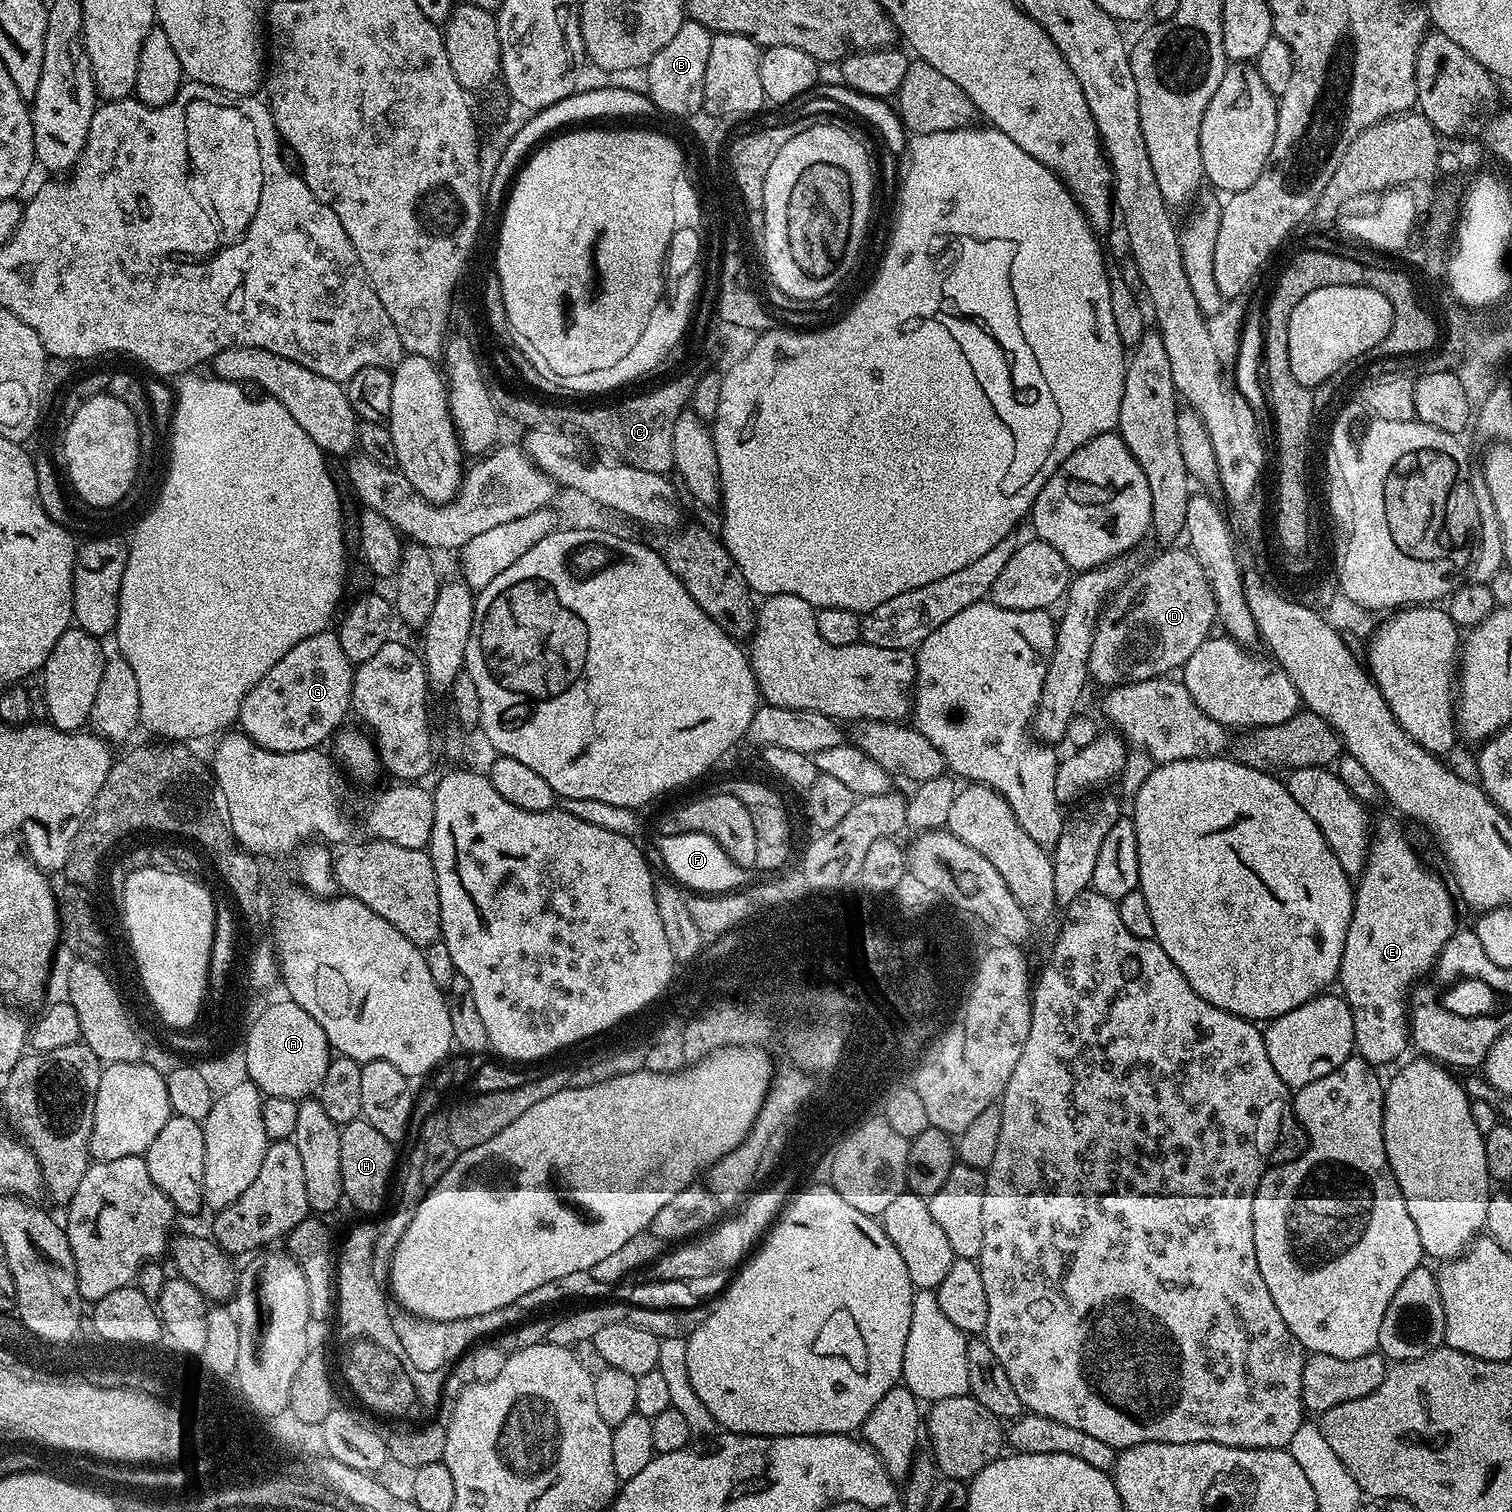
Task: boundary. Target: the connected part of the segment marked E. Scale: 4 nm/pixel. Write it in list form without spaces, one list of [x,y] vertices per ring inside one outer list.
[[[1384,820],[1377,828],[1375,825],[1368,846],[1368,858],[1354,888],[1352,917],[1338,977],[1339,991],[1354,1018],[1355,1051],[1368,1064],[1388,1064],[1410,1048],[1410,989],[1431,973],[1440,951],[1458,930],[1457,901],[1450,888],[1449,892],[1447,886],[1420,861],[1419,854],[1412,849],[1411,842],[1394,821]]]

